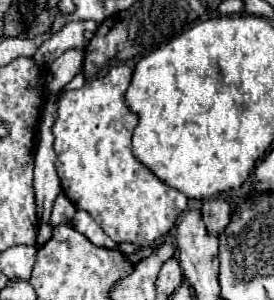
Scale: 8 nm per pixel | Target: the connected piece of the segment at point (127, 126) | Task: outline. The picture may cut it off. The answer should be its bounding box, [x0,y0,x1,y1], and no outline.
[52,65,188,247]

